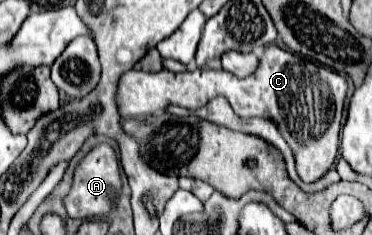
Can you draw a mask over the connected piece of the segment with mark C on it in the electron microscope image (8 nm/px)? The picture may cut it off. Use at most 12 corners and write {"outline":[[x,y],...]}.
{"outline":[[275,44],[247,78],[123,72],[117,110],[195,110],[219,94],[265,116],[303,182],[339,150],[347,80]]}

